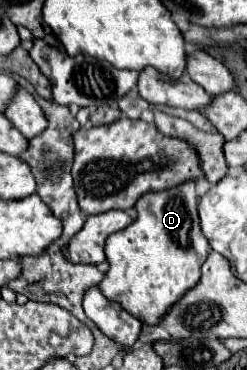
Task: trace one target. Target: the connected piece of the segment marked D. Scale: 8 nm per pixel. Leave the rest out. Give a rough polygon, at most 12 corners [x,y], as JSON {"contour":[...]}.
{"contour":[[195,181],[105,241],[107,299],[153,325],[199,283]]}

